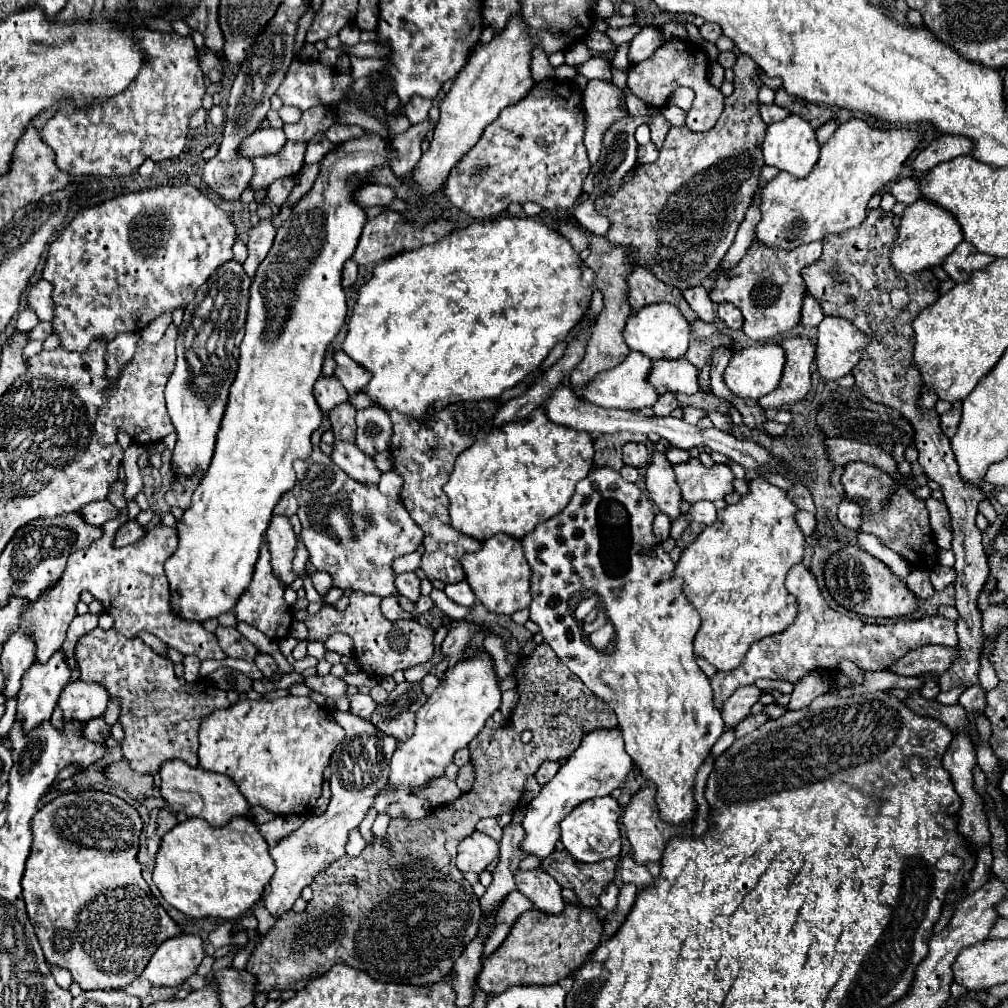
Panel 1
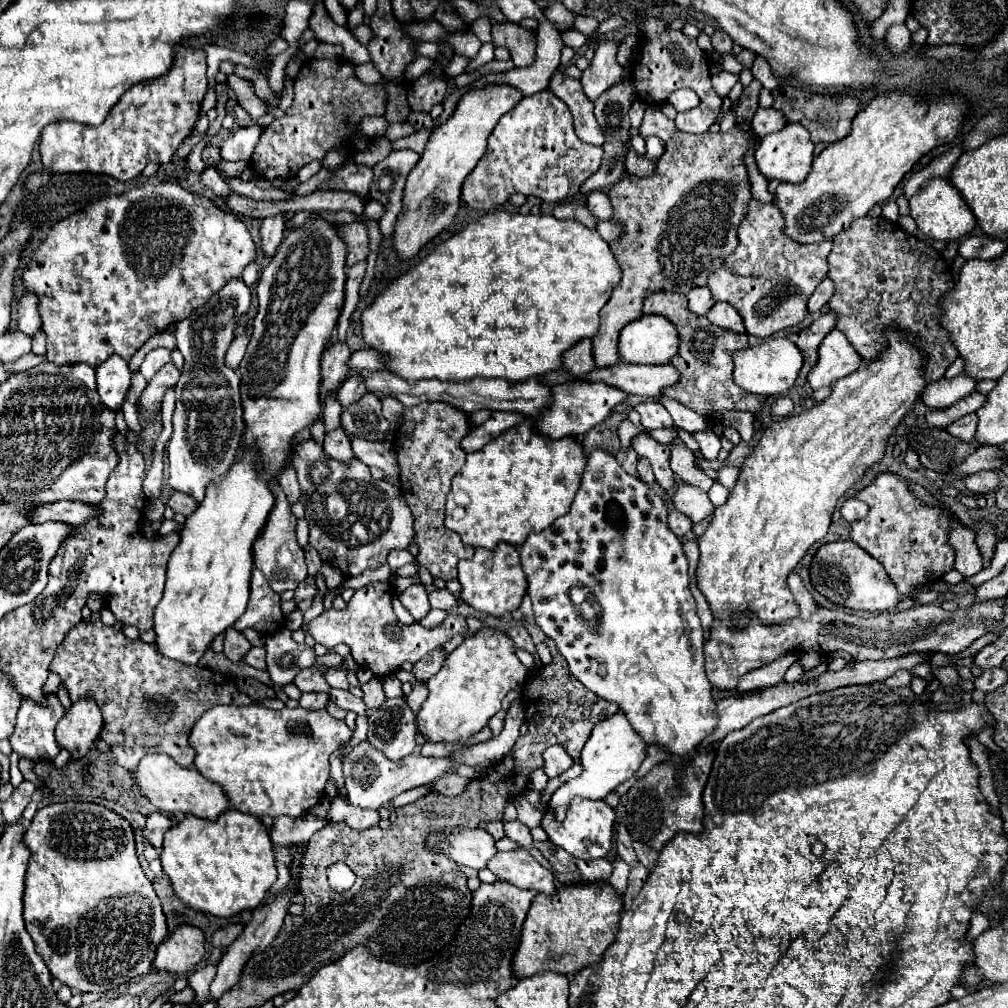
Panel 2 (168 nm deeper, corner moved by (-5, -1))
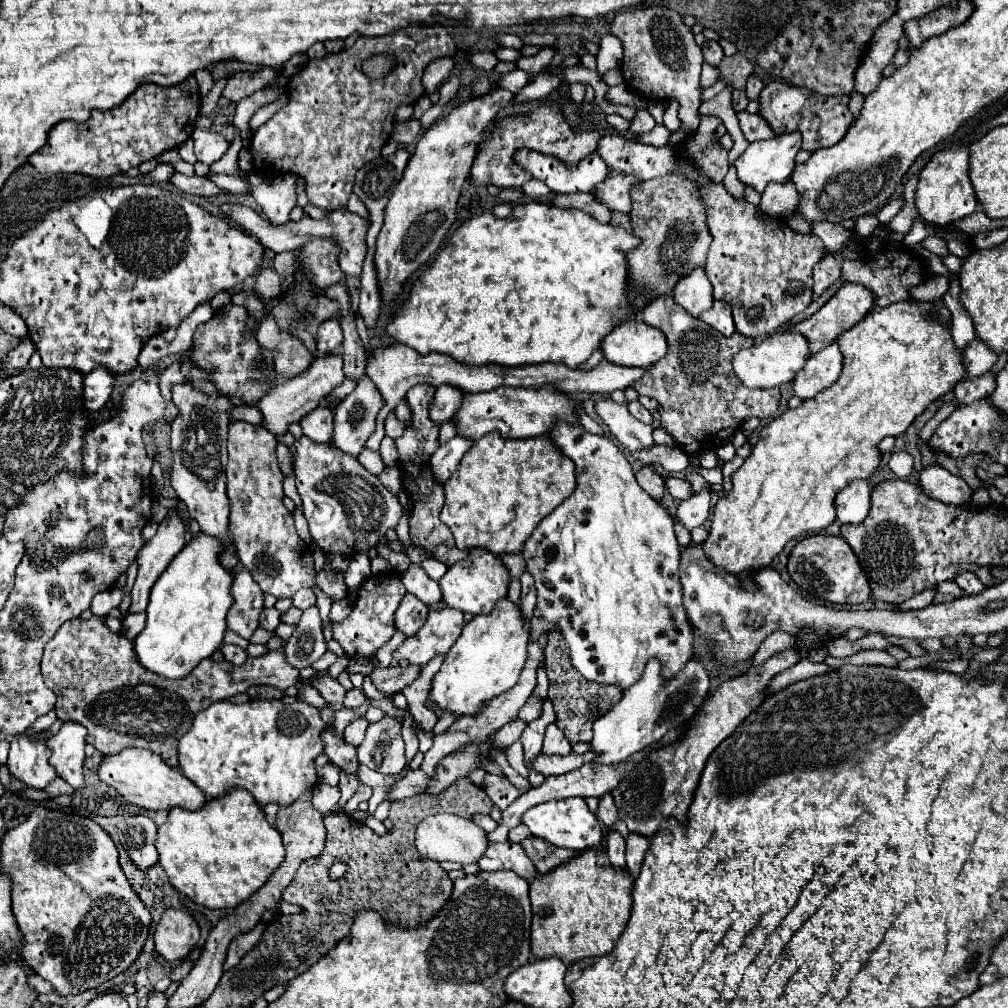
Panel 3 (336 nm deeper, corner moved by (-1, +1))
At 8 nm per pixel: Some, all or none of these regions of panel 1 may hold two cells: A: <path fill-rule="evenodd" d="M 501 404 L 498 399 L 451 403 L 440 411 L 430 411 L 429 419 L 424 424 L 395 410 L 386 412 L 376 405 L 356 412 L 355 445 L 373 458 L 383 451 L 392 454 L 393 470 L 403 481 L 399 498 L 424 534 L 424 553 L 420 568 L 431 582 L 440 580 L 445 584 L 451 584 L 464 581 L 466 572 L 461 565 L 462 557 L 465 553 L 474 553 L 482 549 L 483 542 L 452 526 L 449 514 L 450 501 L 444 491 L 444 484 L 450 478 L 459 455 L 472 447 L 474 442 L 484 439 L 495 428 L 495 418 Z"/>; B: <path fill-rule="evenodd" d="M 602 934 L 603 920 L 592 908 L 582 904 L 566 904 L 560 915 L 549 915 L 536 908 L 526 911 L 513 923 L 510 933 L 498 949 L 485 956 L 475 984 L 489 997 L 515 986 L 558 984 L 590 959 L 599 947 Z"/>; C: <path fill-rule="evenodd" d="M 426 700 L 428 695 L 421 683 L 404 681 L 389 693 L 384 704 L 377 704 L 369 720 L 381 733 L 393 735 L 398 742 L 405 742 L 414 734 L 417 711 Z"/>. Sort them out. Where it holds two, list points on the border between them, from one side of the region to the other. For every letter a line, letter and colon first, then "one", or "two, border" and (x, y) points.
A: two, border (389, 412), (392, 424), (389, 450)
B: one
C: one

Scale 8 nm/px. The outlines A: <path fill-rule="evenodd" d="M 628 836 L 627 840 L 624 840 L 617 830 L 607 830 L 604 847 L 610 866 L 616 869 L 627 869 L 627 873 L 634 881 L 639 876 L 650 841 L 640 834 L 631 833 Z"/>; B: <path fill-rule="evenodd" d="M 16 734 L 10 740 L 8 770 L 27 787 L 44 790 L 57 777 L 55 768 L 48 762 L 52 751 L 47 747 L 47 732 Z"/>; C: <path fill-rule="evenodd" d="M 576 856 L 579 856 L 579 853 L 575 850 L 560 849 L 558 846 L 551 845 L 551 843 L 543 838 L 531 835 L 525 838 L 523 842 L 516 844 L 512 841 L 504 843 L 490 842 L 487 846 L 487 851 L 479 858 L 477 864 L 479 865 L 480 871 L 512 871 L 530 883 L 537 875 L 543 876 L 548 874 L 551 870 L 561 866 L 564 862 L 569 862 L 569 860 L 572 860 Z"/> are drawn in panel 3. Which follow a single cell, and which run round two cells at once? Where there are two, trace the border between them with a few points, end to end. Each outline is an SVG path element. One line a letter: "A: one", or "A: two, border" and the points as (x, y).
A: two, border (626, 840), (624, 854), (624, 868)
B: one
C: two, border (520, 843), (530, 859), (538, 874)

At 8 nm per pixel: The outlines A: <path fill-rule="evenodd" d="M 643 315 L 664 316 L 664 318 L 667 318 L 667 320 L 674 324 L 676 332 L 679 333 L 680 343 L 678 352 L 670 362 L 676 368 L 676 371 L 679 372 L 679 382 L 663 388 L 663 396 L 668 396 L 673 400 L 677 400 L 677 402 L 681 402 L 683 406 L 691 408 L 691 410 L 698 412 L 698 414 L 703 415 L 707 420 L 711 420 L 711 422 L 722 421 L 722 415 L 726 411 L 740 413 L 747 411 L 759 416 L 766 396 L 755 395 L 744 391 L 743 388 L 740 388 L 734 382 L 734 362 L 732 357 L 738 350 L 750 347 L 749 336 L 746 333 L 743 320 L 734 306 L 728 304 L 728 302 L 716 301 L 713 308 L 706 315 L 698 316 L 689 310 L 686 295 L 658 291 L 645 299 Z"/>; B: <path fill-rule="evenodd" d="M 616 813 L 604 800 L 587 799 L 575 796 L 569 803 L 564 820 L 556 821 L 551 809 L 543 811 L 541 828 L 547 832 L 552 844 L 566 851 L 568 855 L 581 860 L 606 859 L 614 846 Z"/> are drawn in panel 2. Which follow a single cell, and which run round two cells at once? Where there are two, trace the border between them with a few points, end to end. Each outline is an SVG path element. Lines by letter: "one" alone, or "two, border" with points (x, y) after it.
A: two, border (706, 315), (712, 323), (724, 330), (745, 333)
B: one

